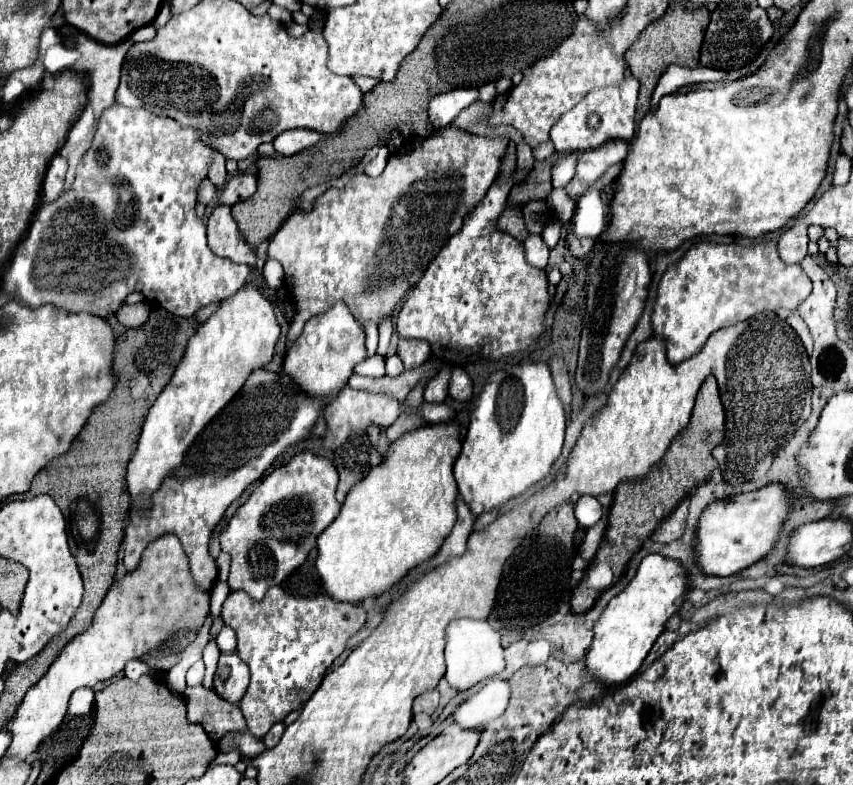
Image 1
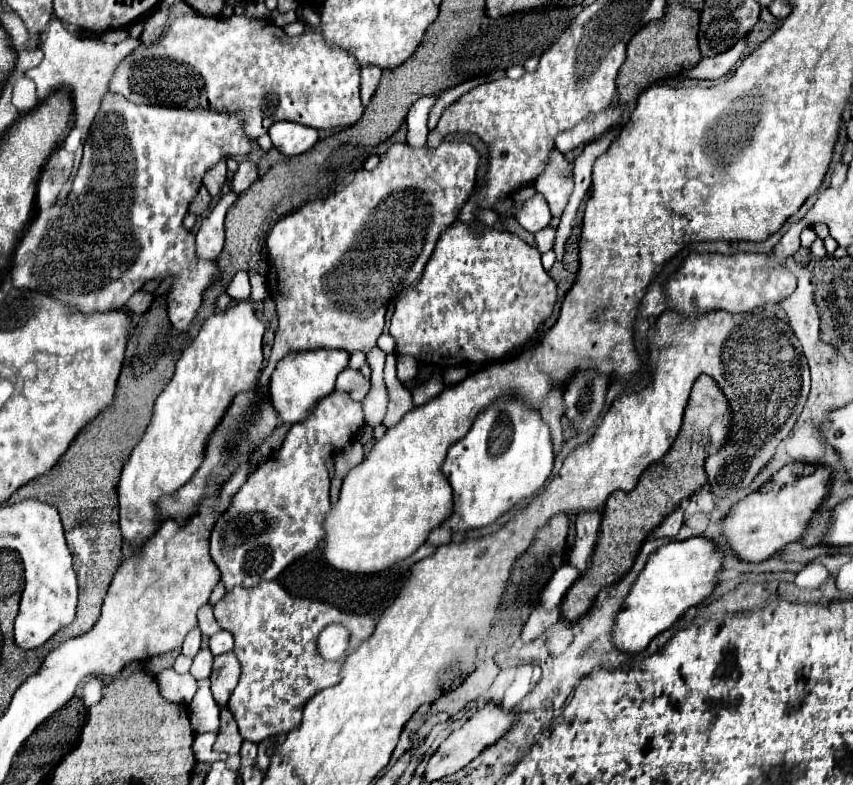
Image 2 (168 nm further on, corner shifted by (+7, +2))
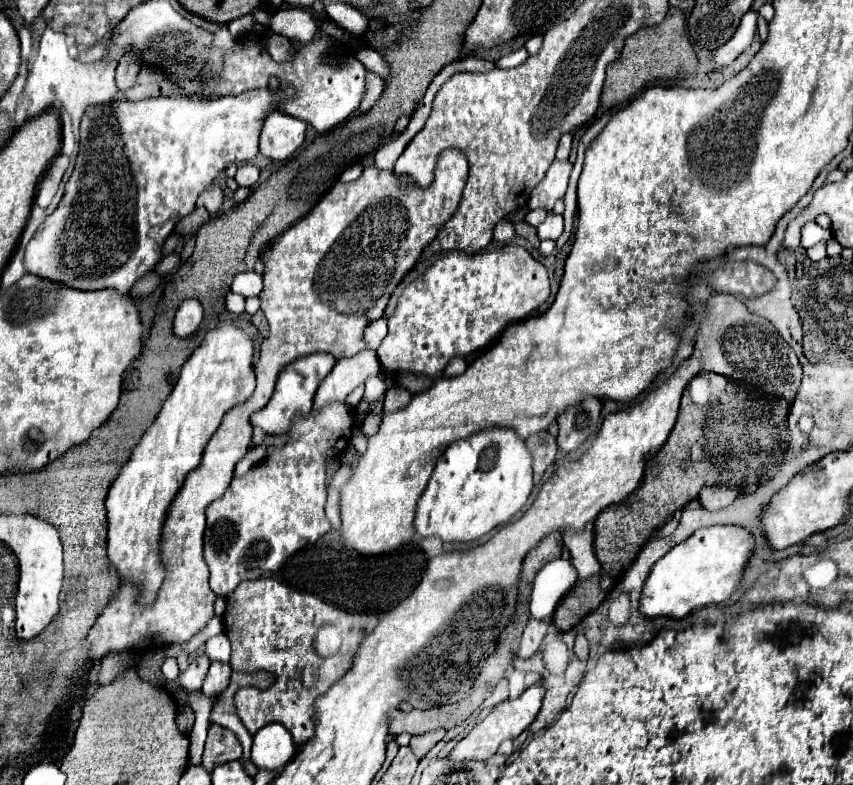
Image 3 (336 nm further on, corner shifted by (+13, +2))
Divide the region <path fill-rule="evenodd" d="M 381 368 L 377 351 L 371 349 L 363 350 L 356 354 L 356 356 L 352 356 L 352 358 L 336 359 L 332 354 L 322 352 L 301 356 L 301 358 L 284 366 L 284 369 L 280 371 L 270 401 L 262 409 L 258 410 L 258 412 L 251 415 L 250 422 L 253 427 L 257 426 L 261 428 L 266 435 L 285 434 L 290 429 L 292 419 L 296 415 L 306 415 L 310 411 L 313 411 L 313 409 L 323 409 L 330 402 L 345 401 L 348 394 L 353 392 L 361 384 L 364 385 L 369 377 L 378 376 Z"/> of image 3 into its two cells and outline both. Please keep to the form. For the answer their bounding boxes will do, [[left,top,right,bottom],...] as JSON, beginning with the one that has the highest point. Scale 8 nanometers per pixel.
[[313,349,381,409],[250,352,337,435]]

